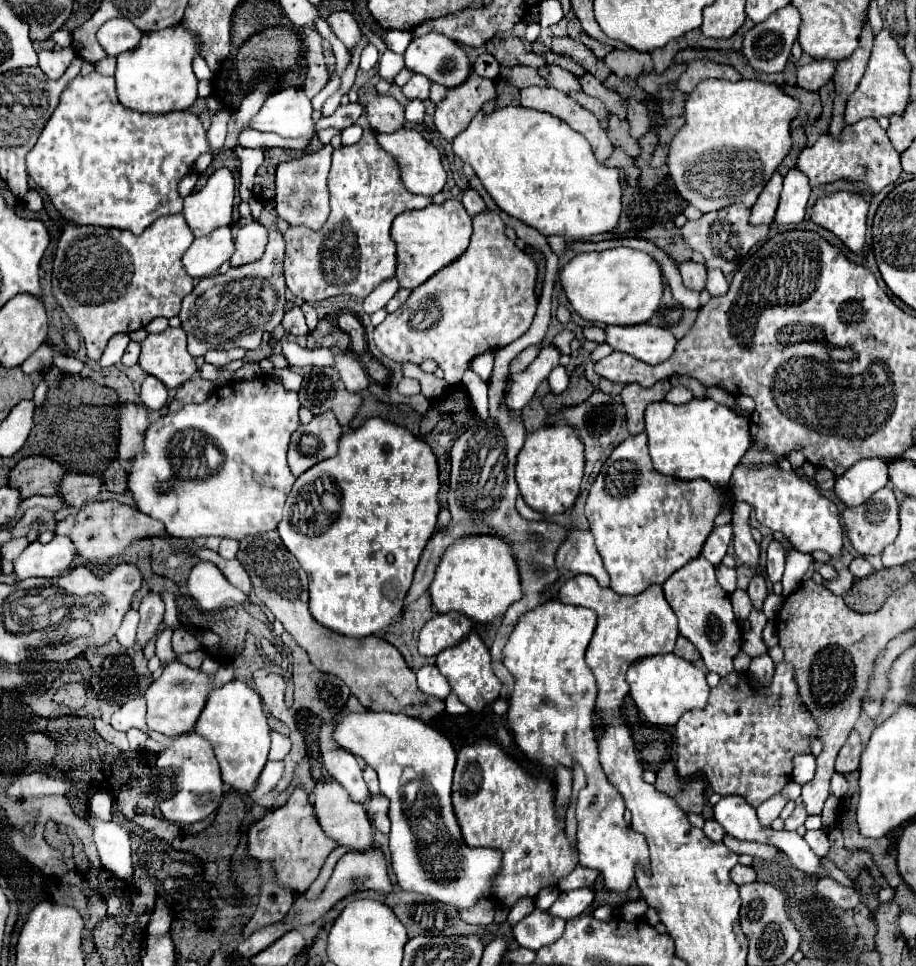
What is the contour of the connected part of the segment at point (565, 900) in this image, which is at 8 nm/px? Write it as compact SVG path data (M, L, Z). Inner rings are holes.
M584 886L584 888L578 888L578 890L560 892L558 900L548 908L548 912L552 916L568 920L568 918L584 914L590 908L592 900L594 900L594 888L592 886Z

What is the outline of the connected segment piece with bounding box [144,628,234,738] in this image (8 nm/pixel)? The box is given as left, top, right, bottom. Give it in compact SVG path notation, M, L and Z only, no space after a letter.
M164 628L156 640L156 656L160 660L168 660L168 666L164 668L162 676L150 684L144 698L148 704L148 714L146 714L148 728L154 732L160 732L164 736L174 738L174 736L180 736L180 734L194 730L194 724L196 724L196 720L198 720L198 716L206 704L208 692L212 688L218 688L218 686L224 686L226 682L230 682L234 676L234 668L232 666L220 666L216 670L216 674L202 674L202 670L198 670L198 668L196 670L188 668L188 666L174 660L176 654L172 650L170 638L172 638L172 630Z

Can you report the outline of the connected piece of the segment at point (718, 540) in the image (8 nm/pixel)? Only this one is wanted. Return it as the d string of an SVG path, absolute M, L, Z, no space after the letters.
M730 524L714 528L712 534L708 536L704 548L702 548L702 556L708 562L712 562L714 566L718 566L722 562L722 558L726 556L726 548L730 544L730 538L732 538L732 526Z

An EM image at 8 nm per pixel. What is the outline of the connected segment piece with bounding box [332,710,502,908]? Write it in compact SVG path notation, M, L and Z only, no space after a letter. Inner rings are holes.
M350 712L344 714L332 732L332 738L342 746L346 752L360 756L370 768L376 770L380 780L380 792L390 800L390 854L392 854L392 868L398 876L398 884L404 890L414 890L418 894L432 896L434 900L446 902L454 908L470 908L478 900L492 896L492 878L498 874L502 864L502 852L492 848L468 848L462 840L452 800L452 774L448 766L456 764L456 752L450 740L434 730L432 726L424 724L418 718L410 718L402 712Z

